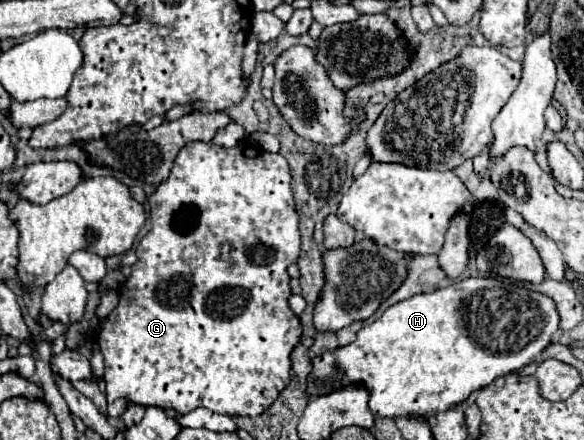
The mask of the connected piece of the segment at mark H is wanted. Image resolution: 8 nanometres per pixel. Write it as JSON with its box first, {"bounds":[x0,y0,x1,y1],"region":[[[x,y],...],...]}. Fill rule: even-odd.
{"bounds":[305,277,559,417],"region":[[[469,277],[445,289],[419,293],[391,305],[377,321],[363,325],[353,343],[313,357],[305,393],[319,397],[347,385],[363,385],[369,391],[369,409],[375,417],[433,417],[463,403],[473,391],[487,387],[497,377],[535,361],[557,329],[559,315],[549,297],[519,287],[515,281]]]}

